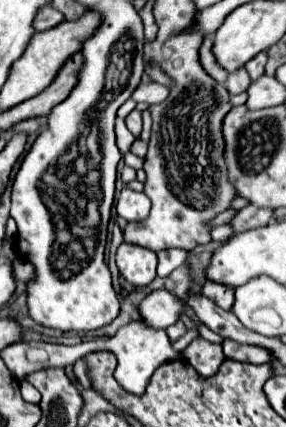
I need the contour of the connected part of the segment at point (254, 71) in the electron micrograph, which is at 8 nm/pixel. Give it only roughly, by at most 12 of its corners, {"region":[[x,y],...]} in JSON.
{"region":[[258,53],[244,67],[250,79],[264,75],[266,53]]}

